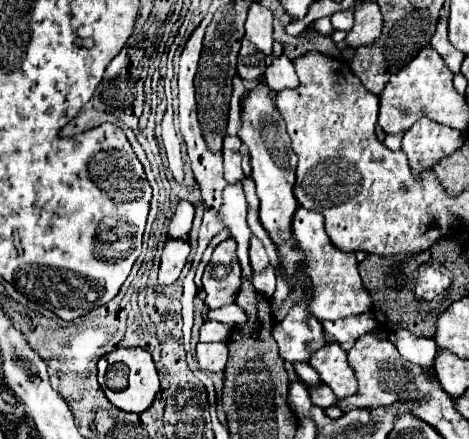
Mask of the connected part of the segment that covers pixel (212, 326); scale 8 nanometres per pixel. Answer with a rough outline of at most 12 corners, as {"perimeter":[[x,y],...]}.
{"perimeter":[[205,321],[201,341],[227,341],[231,327]]}

